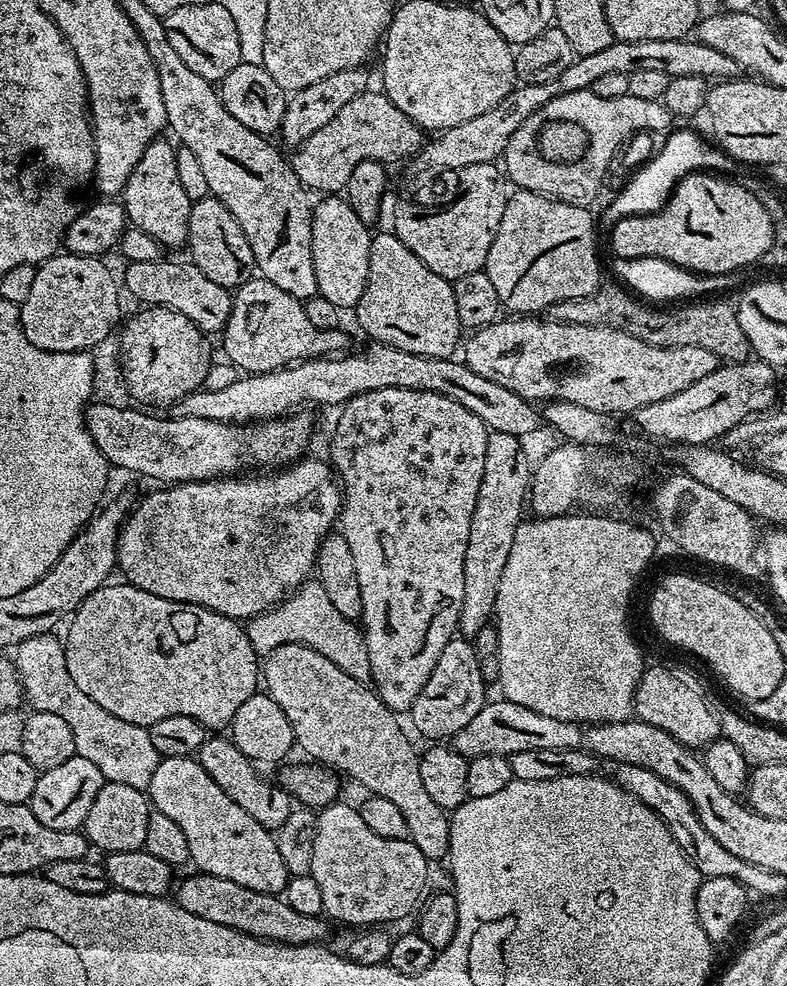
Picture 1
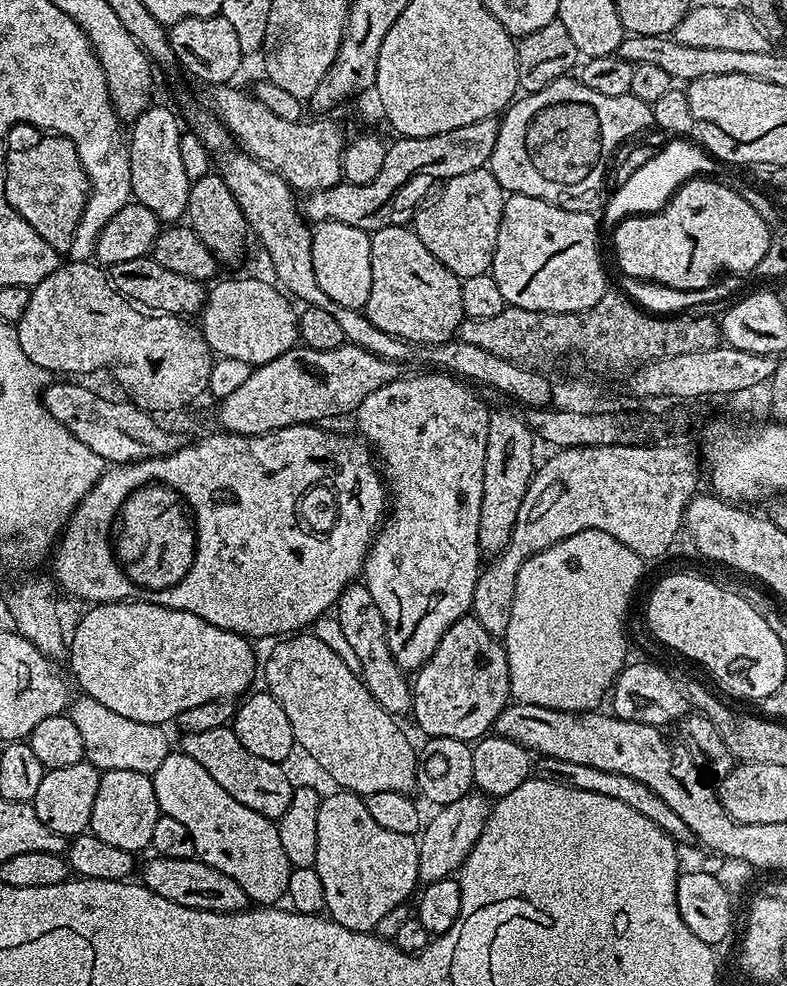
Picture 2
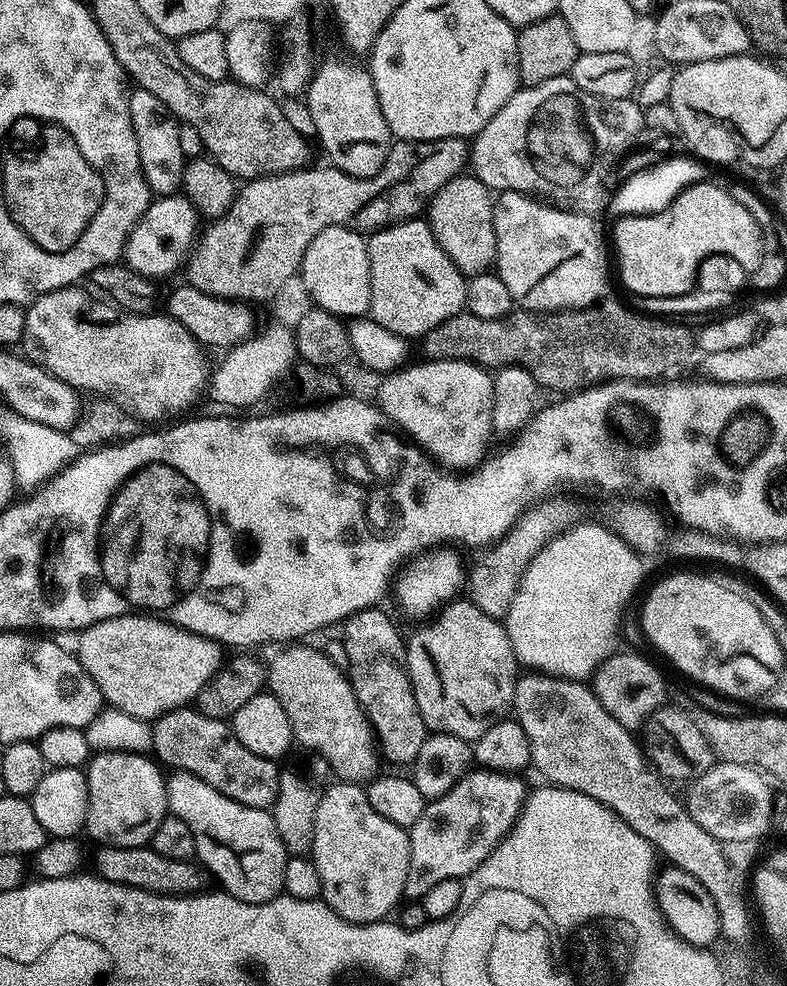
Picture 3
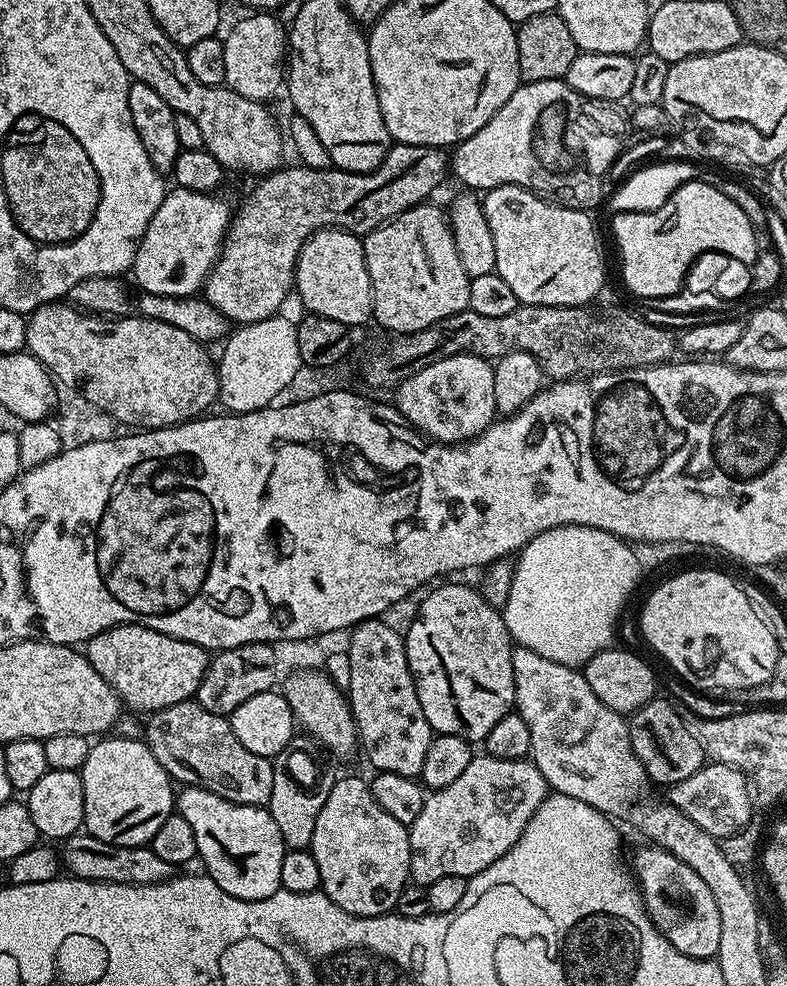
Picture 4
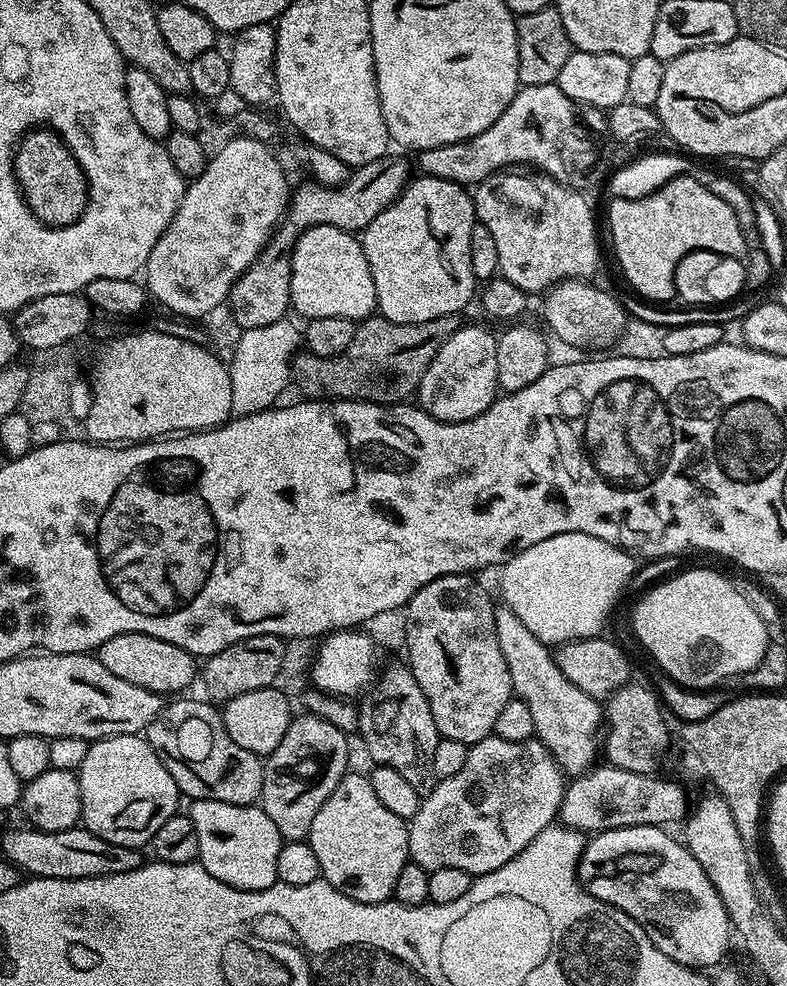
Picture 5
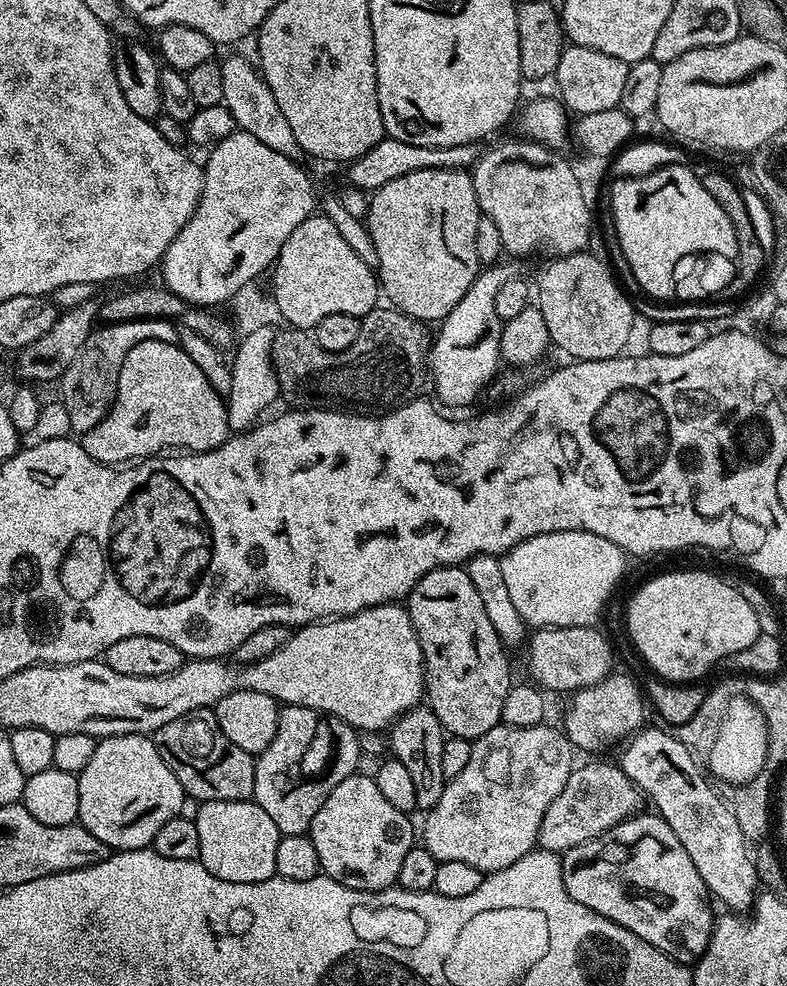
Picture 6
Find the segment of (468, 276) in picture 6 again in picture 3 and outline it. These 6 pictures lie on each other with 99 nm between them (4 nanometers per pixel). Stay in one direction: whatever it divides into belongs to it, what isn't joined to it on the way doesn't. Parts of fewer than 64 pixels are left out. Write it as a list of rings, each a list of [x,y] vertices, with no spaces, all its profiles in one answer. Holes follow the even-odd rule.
[[[427,219],[404,220],[367,237],[370,306],[367,315],[405,338],[422,338],[442,322],[465,311],[468,280],[438,246]]]

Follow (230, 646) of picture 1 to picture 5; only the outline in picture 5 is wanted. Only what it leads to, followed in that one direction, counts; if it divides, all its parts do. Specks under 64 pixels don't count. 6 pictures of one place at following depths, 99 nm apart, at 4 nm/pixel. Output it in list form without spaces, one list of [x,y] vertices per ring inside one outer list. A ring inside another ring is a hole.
[[[137,632],[118,634],[114,638],[102,642],[102,646],[98,649],[98,658],[102,662],[102,666],[106,666],[106,670],[110,670],[110,674],[157,694],[183,693],[180,691],[190,687],[192,679],[195,676],[197,679],[198,676],[197,657],[170,642],[162,642],[162,638],[154,638],[150,634],[138,634]]]

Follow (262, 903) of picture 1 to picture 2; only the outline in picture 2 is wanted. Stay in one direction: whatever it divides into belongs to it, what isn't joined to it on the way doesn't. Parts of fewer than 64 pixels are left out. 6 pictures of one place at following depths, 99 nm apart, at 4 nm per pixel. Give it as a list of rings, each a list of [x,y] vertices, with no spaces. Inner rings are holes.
[[[153,855],[152,860],[143,861],[144,887],[154,890],[154,894],[162,894],[170,902],[178,902],[178,906],[186,906],[194,910],[210,910],[218,914],[230,914],[231,912],[242,912],[249,907],[248,895],[230,878],[222,874],[222,870],[214,870],[206,862],[199,858],[187,860],[186,858],[166,858],[165,856]]]

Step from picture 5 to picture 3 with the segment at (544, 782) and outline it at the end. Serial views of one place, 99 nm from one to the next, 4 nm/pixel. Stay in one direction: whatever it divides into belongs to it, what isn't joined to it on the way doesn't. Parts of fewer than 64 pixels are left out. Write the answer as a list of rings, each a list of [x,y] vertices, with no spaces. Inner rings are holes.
[[[469,770],[449,792],[425,805],[422,816],[409,831],[410,869],[407,870],[406,884],[403,886],[403,894],[407,901],[421,901],[437,882],[470,875],[496,849],[500,839],[512,828],[512,823],[524,808],[526,787],[524,788],[520,779],[519,775],[506,772]]]

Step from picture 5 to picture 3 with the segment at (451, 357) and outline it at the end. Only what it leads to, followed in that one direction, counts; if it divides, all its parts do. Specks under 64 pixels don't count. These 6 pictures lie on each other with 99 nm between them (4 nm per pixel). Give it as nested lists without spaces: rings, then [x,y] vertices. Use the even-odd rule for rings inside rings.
[[[425,359],[423,363],[409,363],[383,377],[375,395],[380,411],[441,469],[479,469],[489,455],[488,443],[494,439],[493,373],[470,360]]]

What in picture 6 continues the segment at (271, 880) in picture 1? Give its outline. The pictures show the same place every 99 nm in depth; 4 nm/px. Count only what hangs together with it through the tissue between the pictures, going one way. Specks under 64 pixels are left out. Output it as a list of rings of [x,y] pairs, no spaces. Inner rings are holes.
[[[205,800],[197,808],[199,861],[210,874],[226,882],[262,882],[276,875],[274,858],[281,835],[262,806],[252,800]]]

